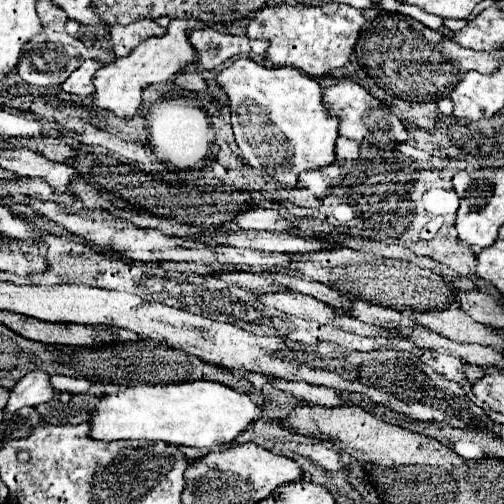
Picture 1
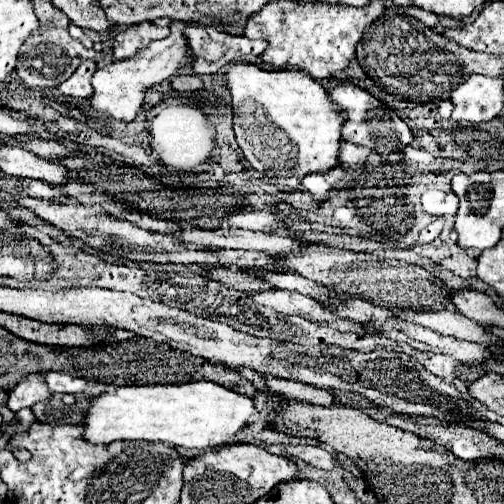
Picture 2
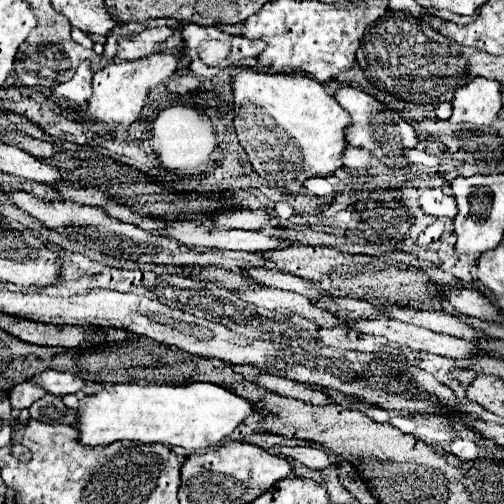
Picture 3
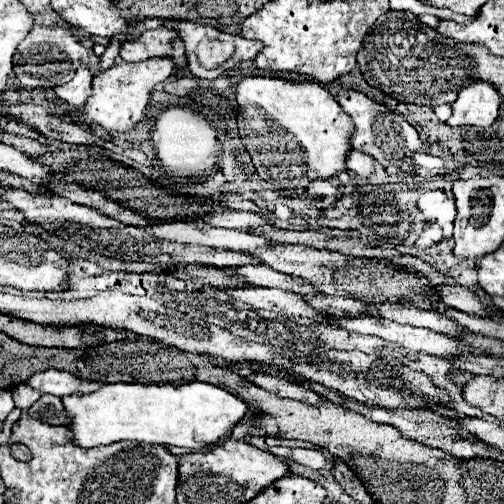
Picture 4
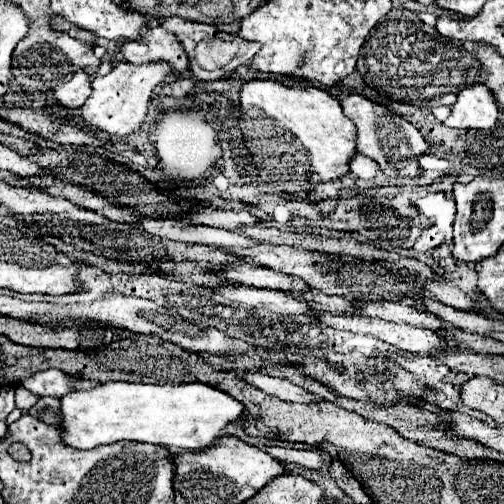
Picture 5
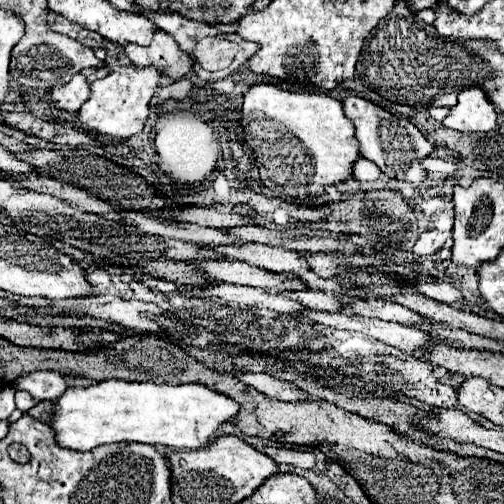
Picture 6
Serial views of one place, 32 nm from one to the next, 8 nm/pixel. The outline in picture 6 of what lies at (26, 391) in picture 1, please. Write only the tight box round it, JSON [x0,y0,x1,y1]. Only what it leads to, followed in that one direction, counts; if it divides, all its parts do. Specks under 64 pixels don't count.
[16,390,36,412]

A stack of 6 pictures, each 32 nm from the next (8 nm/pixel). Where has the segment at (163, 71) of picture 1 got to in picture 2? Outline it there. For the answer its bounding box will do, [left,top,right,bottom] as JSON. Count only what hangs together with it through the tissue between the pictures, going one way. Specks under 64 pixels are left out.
[90,20,192,122]

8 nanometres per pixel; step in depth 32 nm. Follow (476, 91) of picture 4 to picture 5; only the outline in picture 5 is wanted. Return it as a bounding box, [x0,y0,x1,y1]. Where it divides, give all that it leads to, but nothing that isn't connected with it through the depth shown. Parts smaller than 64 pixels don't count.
[444,84,498,130]

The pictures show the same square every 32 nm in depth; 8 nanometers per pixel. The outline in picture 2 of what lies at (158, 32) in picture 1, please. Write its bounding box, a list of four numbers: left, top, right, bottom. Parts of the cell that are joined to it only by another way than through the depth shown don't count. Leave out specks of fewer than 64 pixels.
[112,22,168,60]

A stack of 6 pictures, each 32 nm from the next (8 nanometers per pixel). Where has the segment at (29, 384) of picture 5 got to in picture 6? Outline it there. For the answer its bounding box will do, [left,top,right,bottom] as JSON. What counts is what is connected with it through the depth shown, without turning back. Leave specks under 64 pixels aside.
[14,372,66,400]

